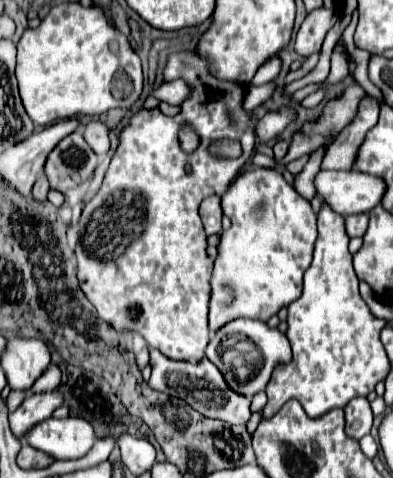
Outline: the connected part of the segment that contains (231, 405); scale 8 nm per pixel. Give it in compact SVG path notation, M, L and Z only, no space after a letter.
M150 348L150 366L152 366L152 376L150 376L148 384L154 390L182 398L194 410L204 414L206 418L230 420L234 424L248 424L248 420L250 420L250 398L246 398L242 394L234 394L234 390L230 390L230 386L226 386L226 380L222 378L220 370L208 358L202 358L200 362L170 360L170 358L162 356L160 350Z

